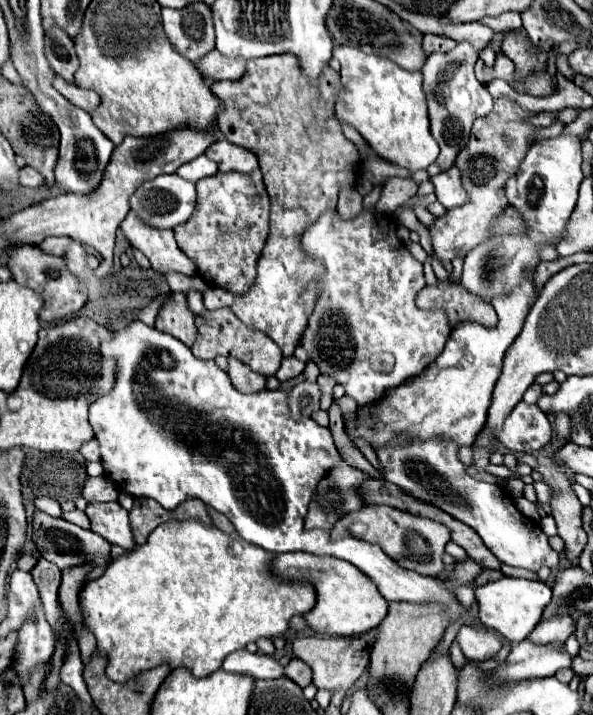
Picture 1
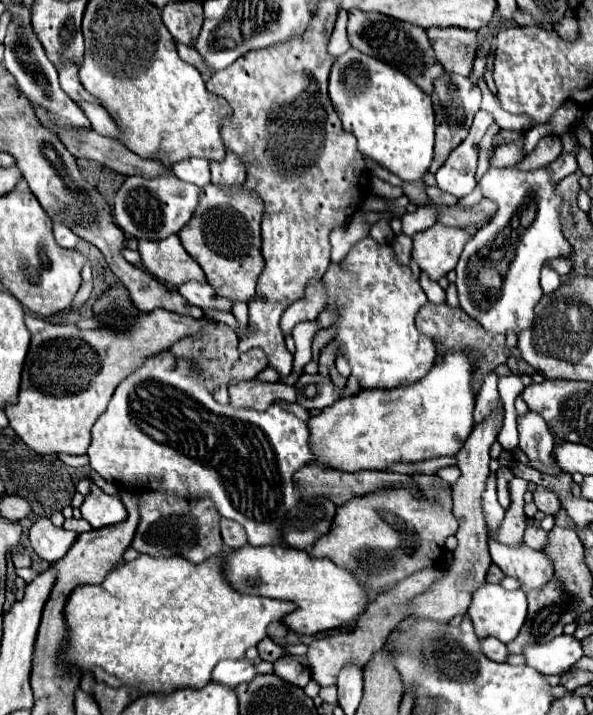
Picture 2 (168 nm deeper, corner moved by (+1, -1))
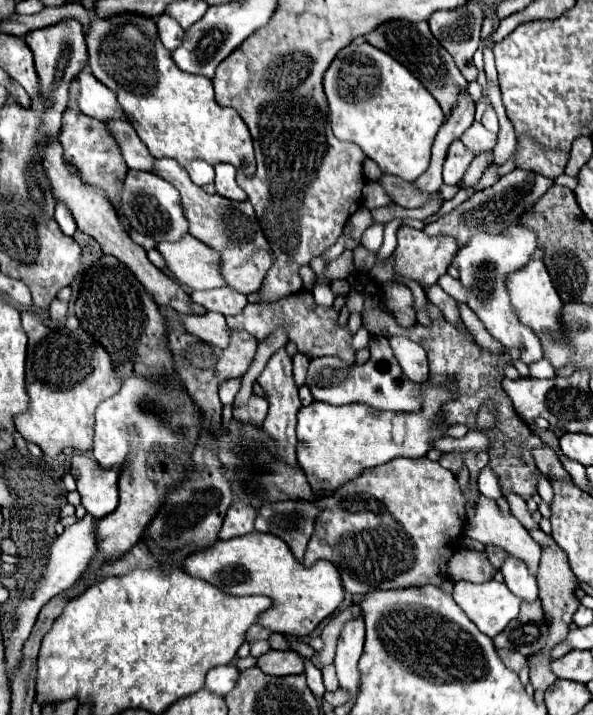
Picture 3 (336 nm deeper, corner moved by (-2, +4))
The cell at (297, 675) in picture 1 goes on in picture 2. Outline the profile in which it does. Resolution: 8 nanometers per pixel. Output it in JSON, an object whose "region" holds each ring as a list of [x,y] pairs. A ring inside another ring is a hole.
{"region":[[[285,655],[285,657],[277,659],[277,661],[273,663],[273,669],[275,669],[275,675],[277,675],[277,677],[281,677],[281,679],[285,679],[285,681],[297,685],[297,687],[305,687],[305,685],[309,683],[309,679],[311,679],[309,669],[307,669],[305,665],[301,665],[301,663],[299,663],[295,657],[291,657],[291,655]]]}

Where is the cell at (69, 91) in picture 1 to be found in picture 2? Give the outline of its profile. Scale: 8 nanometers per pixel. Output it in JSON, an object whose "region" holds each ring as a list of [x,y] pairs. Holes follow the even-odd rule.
{"region":[[[81,103],[81,109],[83,113],[87,115],[87,119],[91,121],[91,127],[99,133],[99,135],[105,135],[105,137],[113,137],[119,141],[119,129],[117,129],[117,123],[111,119],[111,115],[95,105],[95,103]]]}

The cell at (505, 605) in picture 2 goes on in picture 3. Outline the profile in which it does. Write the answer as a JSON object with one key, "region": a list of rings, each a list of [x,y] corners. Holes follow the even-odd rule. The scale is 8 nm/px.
{"region":[[[488,580],[482,584],[456,582],[452,598],[480,632],[494,638],[520,612],[520,598],[508,590],[504,582]]]}

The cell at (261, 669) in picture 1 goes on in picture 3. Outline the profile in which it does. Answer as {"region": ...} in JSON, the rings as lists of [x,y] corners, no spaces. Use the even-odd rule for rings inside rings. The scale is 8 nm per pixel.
{"region":[[[224,664],[224,666],[214,666],[208,676],[206,676],[206,688],[218,696],[226,696],[238,682],[240,670],[236,664]]]}

